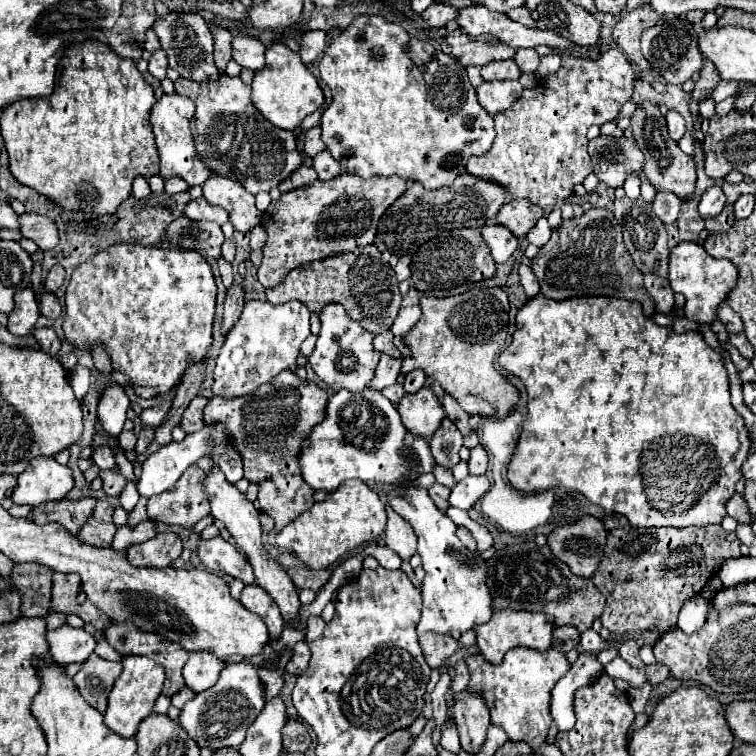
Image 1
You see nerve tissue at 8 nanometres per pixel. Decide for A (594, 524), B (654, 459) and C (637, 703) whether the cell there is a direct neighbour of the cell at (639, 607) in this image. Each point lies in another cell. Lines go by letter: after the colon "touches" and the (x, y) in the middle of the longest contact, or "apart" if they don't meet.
A: touches (604, 548)
B: touches (659, 526)
C: apart

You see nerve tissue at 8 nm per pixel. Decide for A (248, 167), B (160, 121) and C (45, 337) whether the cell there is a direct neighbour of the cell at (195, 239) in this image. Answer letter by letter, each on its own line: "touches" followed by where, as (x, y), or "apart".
A: apart
B: apart
C: apart

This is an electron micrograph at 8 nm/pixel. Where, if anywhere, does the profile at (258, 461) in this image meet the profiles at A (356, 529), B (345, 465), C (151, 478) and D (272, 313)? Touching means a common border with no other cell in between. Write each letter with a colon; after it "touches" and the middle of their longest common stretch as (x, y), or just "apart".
A: touches (298, 516)
B: touches (303, 441)
C: touches (232, 443)
D: touches (254, 390)

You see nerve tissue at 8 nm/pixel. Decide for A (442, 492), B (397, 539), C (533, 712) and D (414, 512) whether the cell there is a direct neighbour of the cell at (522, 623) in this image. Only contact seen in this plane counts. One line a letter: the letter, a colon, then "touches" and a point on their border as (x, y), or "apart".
A: apart
B: apart
C: touches (510, 650)
D: touches (485, 622)

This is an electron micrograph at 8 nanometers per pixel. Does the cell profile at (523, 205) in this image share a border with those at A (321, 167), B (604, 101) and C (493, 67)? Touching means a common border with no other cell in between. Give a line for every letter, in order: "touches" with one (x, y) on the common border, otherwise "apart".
A: apart
B: touches (529, 200)
C: apart

